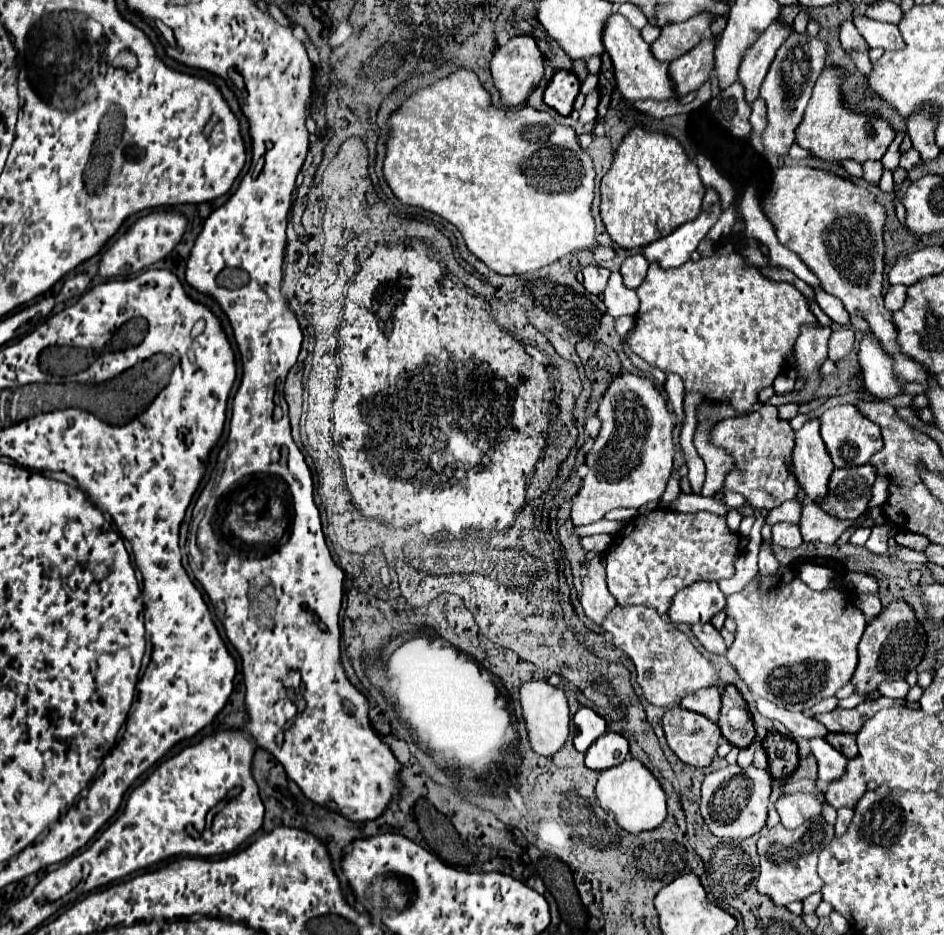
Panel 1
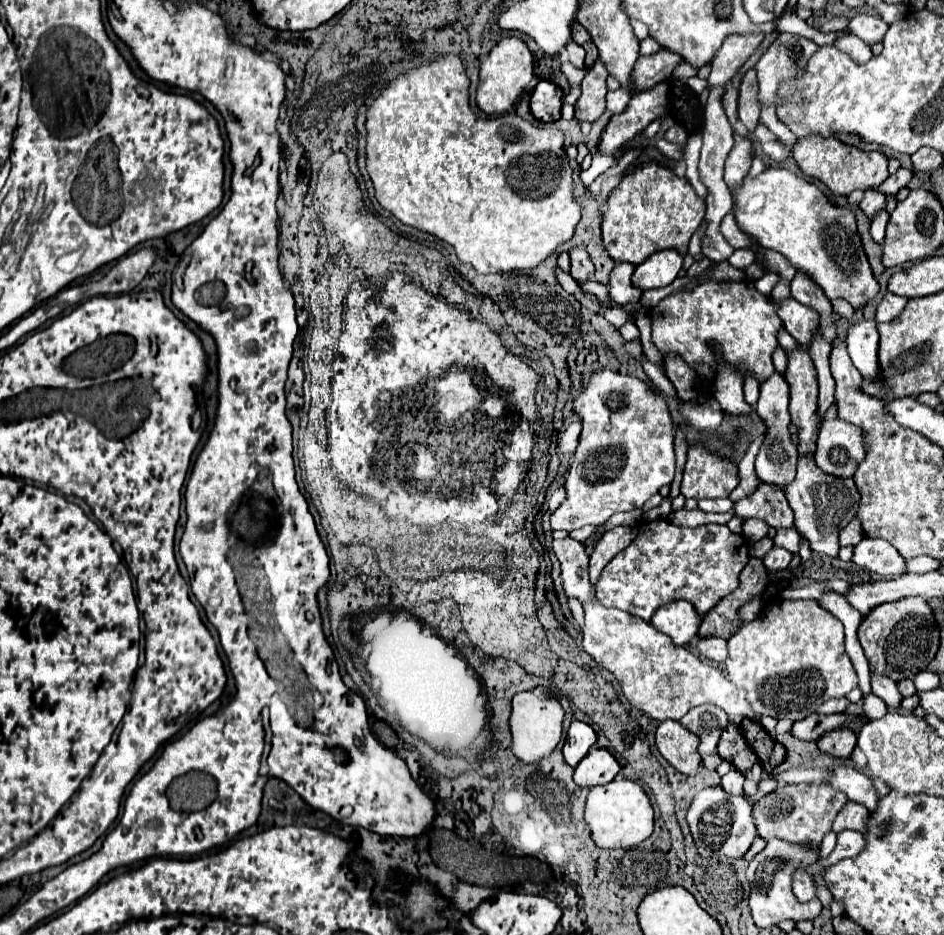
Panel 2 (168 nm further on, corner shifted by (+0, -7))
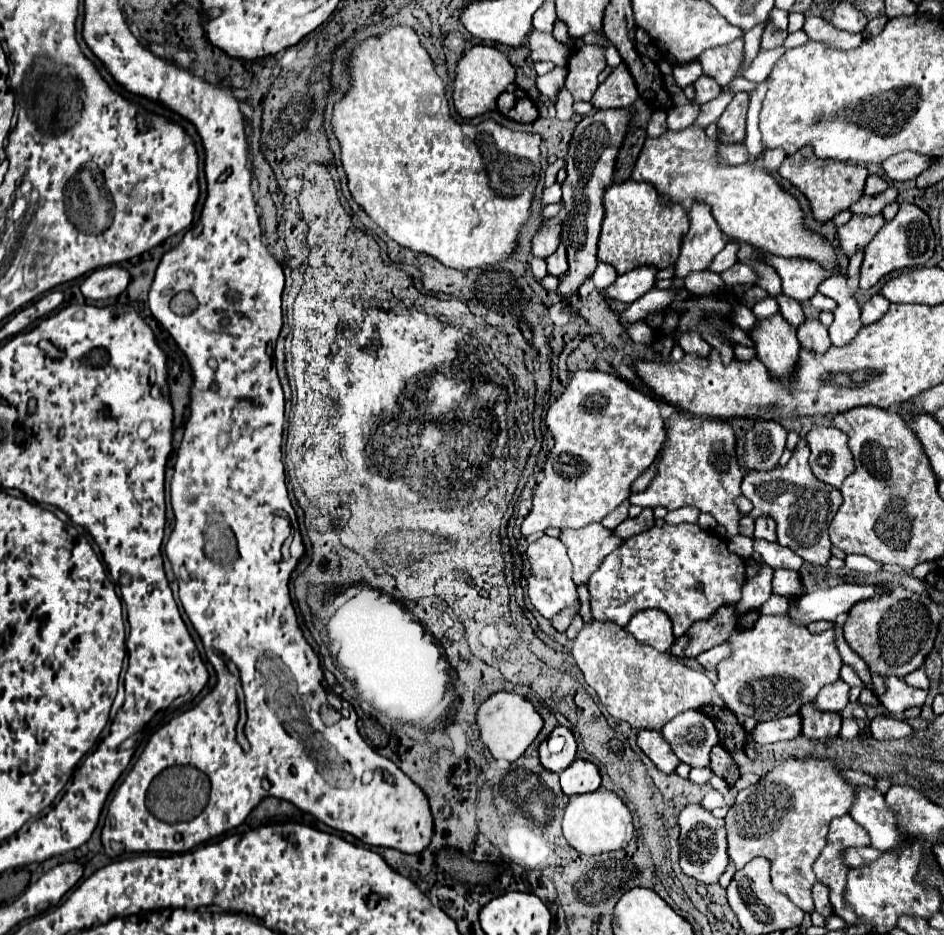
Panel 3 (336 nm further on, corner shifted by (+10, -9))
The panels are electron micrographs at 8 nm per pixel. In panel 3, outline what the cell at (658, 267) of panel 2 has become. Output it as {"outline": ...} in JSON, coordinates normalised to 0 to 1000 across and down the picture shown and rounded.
{"outline":[[[674,286],[661,294],[655,294],[655,298],[642,309],[642,313],[653,322],[672,324],[695,305],[695,292],[695,286]]]}

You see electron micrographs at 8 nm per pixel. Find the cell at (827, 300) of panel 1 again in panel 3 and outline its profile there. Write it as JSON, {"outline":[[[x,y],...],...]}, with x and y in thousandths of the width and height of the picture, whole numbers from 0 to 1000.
{"outline":[[[811,273],[809,279],[824,290],[828,298],[828,313],[847,324],[858,322],[864,316],[867,305],[877,296],[877,292],[864,279],[831,277],[820,273]]]}

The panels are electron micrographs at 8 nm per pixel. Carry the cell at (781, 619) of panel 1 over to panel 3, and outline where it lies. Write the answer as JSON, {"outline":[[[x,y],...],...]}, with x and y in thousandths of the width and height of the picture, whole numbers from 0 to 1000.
{"outline":[[[807,658],[794,673],[778,675],[771,690],[775,692],[773,701],[765,705],[758,713],[761,730],[758,739],[769,750],[771,758],[780,763],[780,767],[799,767],[801,771],[820,771],[847,760],[852,752],[864,748],[867,739],[873,733],[886,730],[890,726],[892,705],[883,692],[883,675],[858,677],[854,671],[839,668],[835,658]]]}

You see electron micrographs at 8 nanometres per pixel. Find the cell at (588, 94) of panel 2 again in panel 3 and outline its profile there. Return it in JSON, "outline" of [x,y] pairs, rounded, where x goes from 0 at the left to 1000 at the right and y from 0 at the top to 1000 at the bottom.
{"outline":[[[619,48],[604,59],[600,95],[608,108],[625,108],[633,95],[633,80],[640,76],[640,52],[631,48]]]}

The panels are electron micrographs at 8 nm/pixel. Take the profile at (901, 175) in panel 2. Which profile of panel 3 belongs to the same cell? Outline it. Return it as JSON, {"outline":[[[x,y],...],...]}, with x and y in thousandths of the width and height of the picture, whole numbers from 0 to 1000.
{"outline":[[[941,200],[939,204],[934,204],[930,209],[913,209],[913,213],[907,215],[900,224],[907,230],[909,228],[913,228],[913,230],[928,230],[928,228],[932,228],[936,224],[939,217],[945,217],[949,213],[949,209],[951,209],[949,200]]]}

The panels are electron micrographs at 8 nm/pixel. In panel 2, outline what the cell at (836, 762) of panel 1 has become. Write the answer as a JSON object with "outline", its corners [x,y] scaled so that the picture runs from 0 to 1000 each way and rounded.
{"outline":[[[883,820],[877,837],[886,844],[892,844],[898,850],[900,857],[907,857],[907,859],[915,861],[922,870],[928,867],[928,861],[930,861],[932,852],[926,844],[924,833],[913,829],[911,825],[896,822],[896,820]]]}

